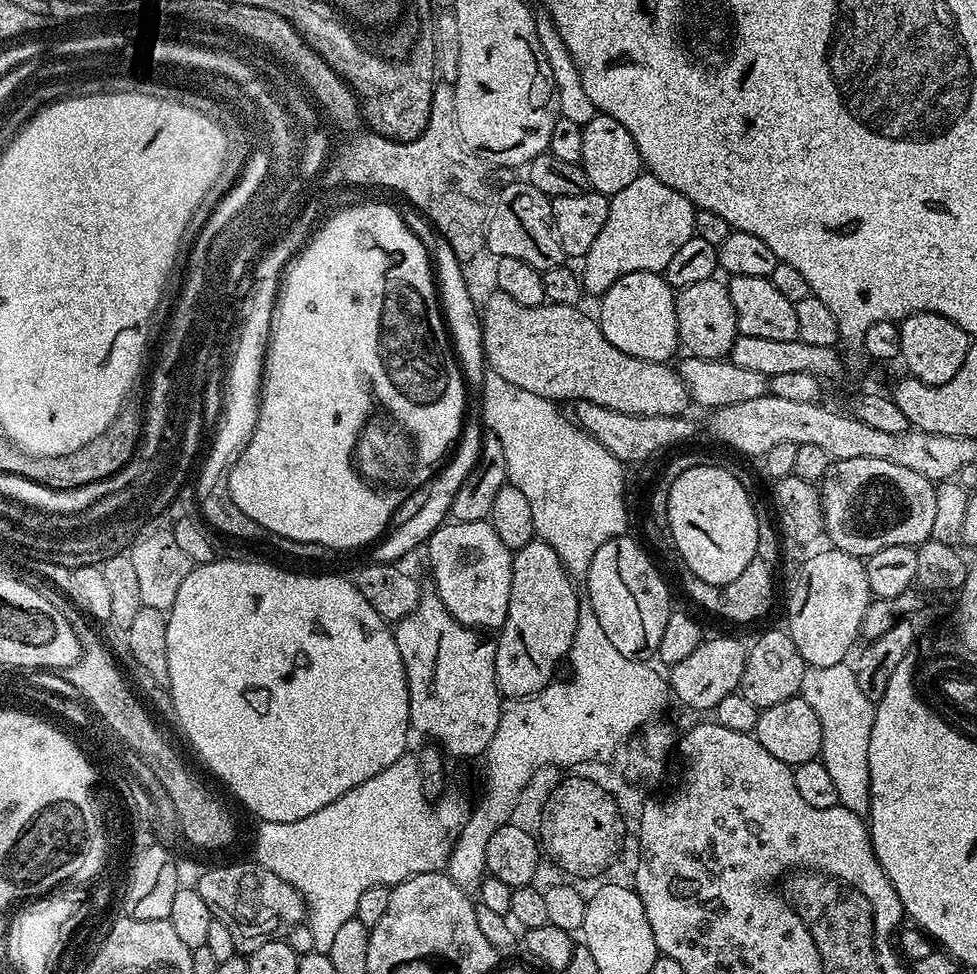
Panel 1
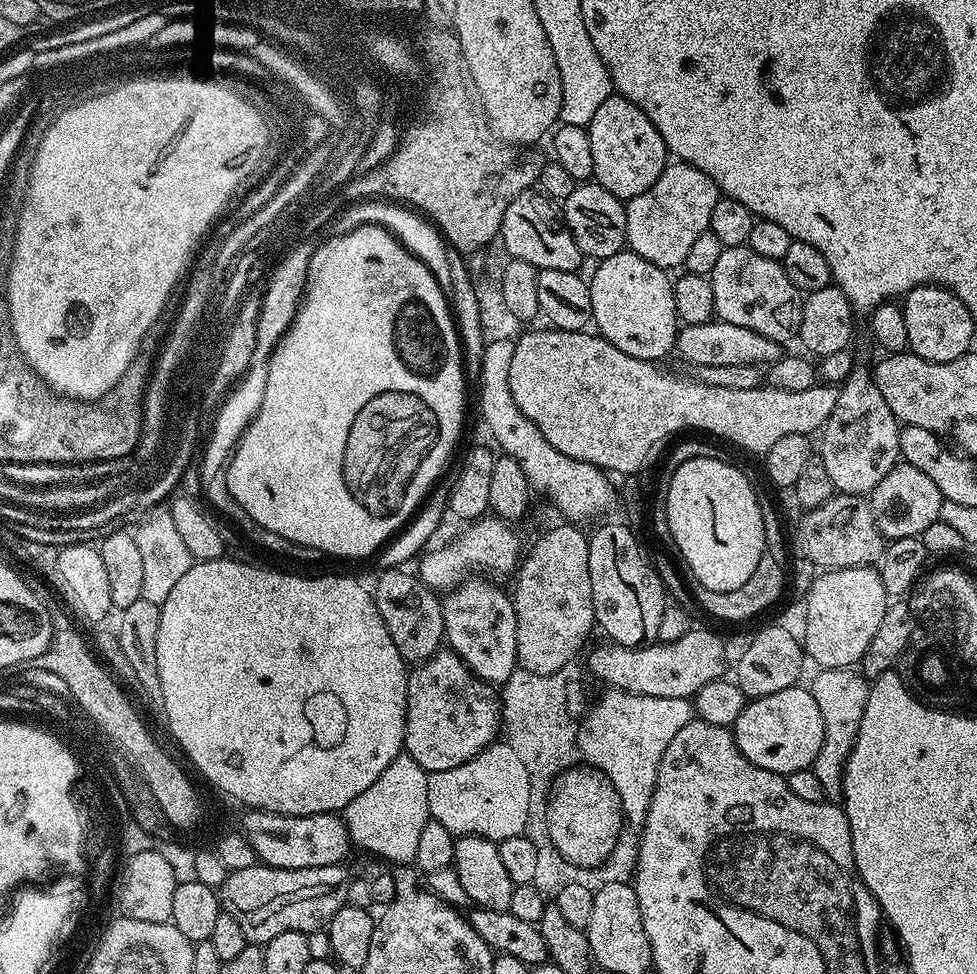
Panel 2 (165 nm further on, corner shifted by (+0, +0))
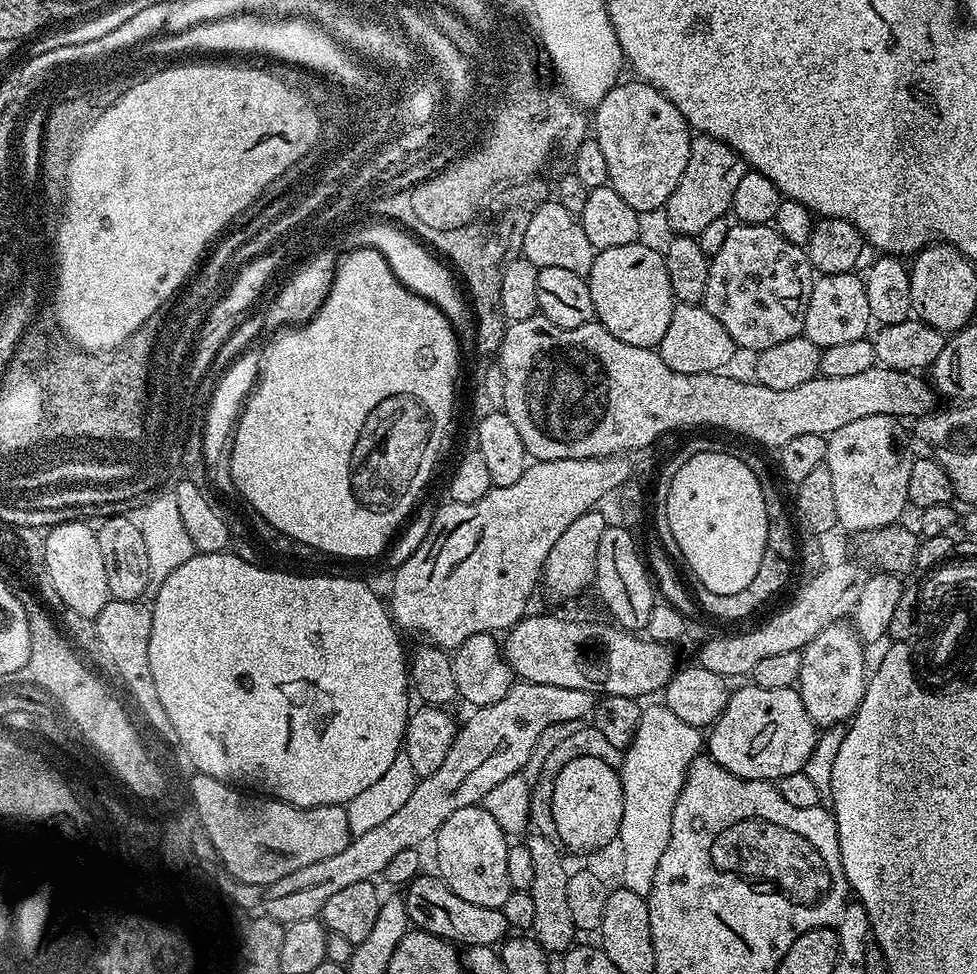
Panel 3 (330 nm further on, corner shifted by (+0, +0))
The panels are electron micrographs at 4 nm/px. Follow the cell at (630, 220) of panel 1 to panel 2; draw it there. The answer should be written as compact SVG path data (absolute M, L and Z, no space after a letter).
M669 162L650 190L627 201L627 247L654 262L654 266L665 270L679 269L698 234L711 229L714 206L720 199L720 187L702 170L692 164Z

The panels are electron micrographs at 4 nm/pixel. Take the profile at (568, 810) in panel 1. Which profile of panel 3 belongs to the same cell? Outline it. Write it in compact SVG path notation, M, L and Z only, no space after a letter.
M576 754L574 762L561 764L558 782L553 786L556 789L556 816L550 824L556 828L559 843L569 853L575 848L592 848L598 852L607 849L607 844L611 845L619 837L624 806L622 782L619 771L608 764L604 756L589 760L583 754Z

